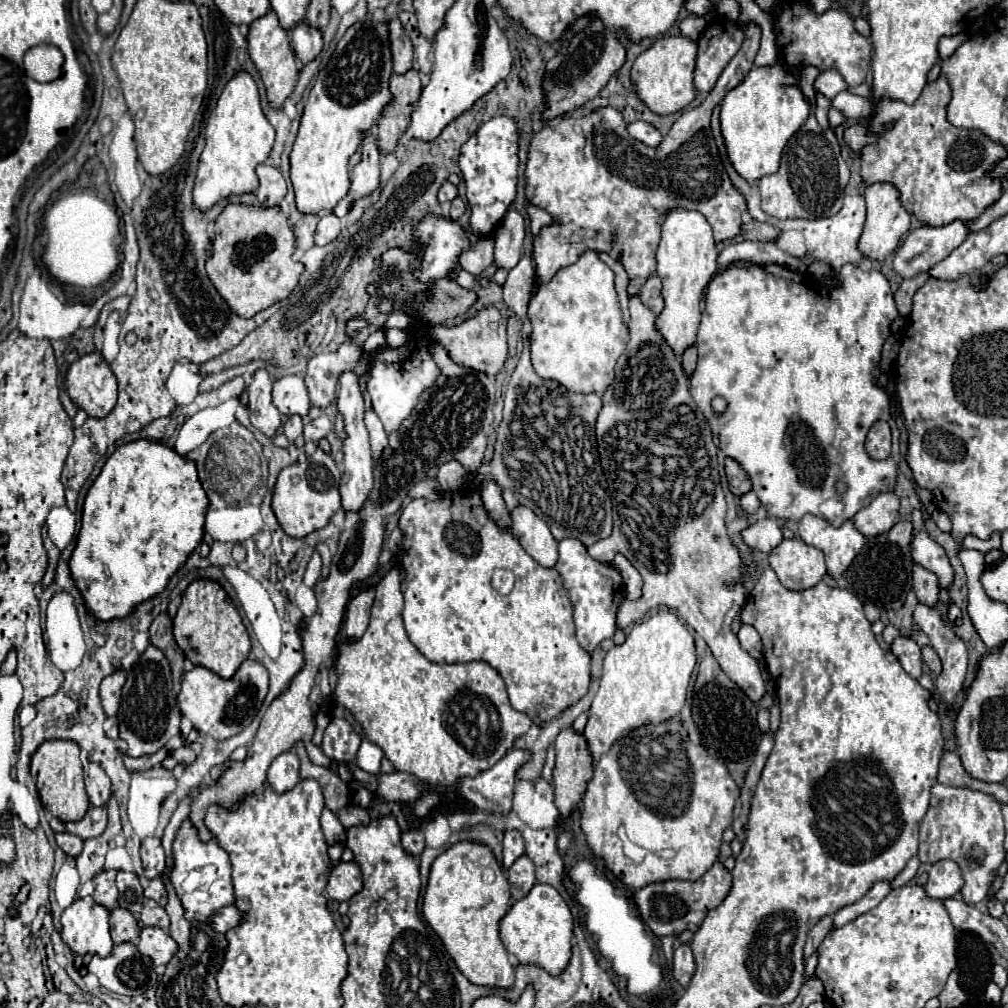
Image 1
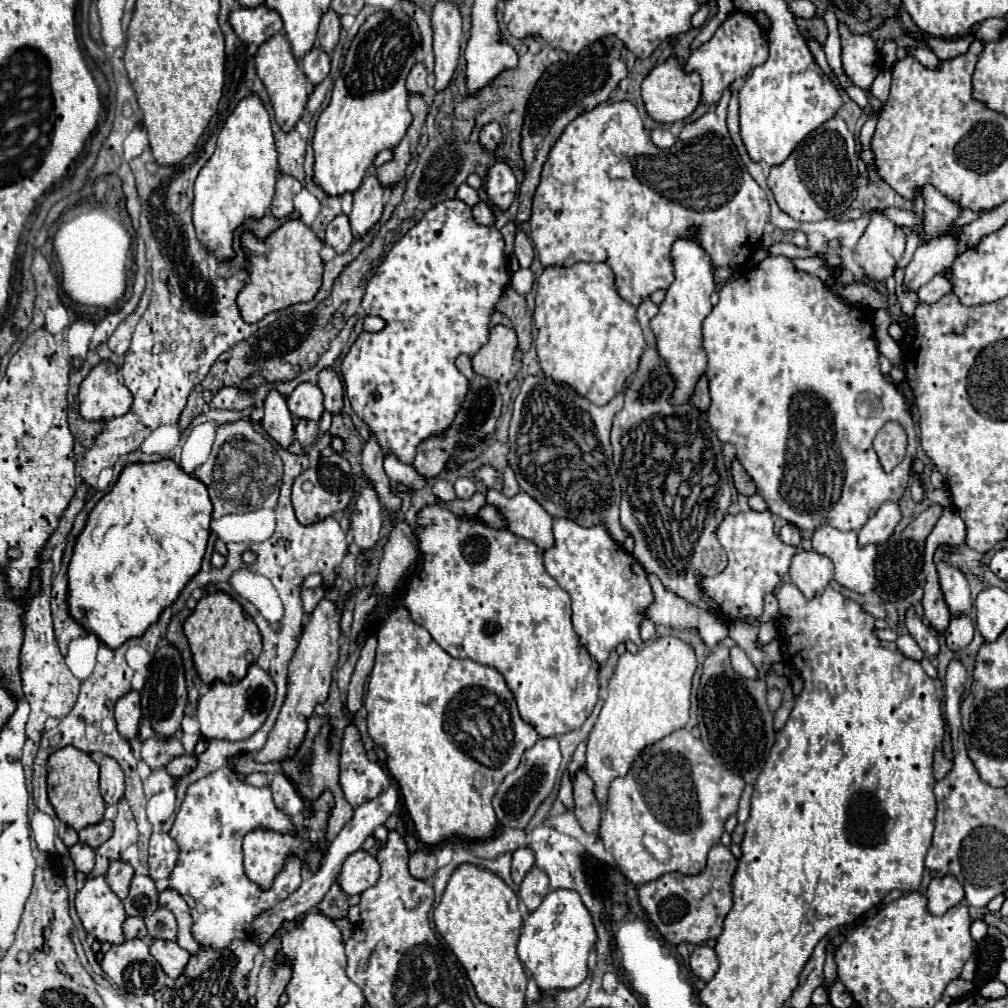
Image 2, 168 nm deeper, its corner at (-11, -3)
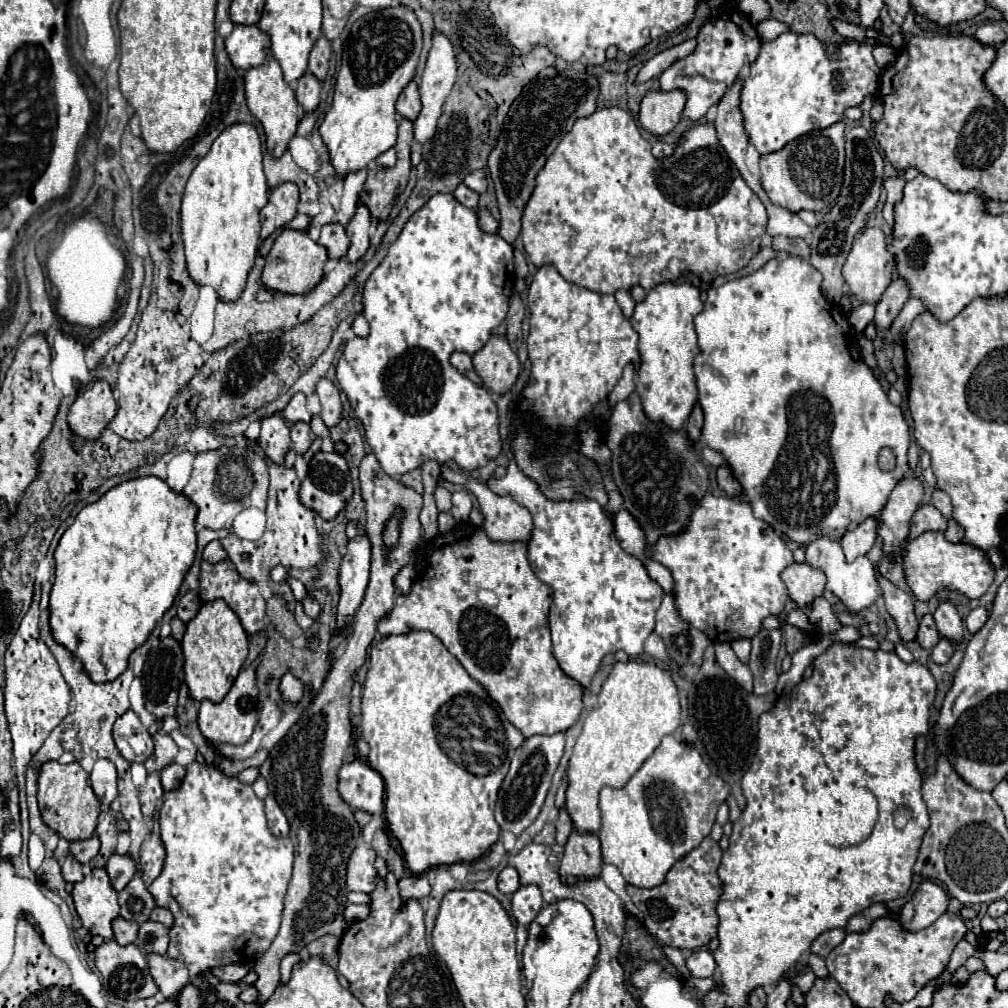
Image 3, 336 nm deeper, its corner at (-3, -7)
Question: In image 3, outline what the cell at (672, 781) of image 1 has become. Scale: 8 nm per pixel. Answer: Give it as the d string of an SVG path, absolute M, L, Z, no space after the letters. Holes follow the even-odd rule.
M666 736L654 754L642 764L642 768L632 776L626 788L602 788L600 792L600 810L602 826L598 838L602 842L602 858L606 864L614 864L628 884L638 888L654 888L664 882L668 870L684 860L700 842L710 834L712 824L716 822L716 812L720 804L730 796L730 786L716 776L698 750L690 744L682 744L674 736Z

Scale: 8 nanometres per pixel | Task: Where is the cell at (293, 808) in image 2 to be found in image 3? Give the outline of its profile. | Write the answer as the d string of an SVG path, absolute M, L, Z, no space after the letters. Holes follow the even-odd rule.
M272 794L266 796L266 818L268 818L268 826L276 836L288 836L288 820L282 812L282 808L278 806L278 802L274 800Z

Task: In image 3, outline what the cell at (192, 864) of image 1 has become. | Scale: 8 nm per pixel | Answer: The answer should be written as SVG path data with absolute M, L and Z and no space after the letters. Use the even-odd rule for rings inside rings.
M200 762L190 764L182 784L164 794L160 830L166 846L166 860L162 874L148 886L148 890L158 906L164 906L174 914L168 956L188 966L192 984L206 988L206 980L198 974L212 966L250 962L274 940L280 928L284 892L292 876L294 846L290 838L278 838L270 832L264 816L264 802L254 794L250 784L242 784L236 776L228 776L220 768Z

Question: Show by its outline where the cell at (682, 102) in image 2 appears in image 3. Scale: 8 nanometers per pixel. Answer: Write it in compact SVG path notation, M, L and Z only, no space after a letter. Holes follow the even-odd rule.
M650 90L640 104L640 126L656 136L668 134L680 120L686 104L684 90Z

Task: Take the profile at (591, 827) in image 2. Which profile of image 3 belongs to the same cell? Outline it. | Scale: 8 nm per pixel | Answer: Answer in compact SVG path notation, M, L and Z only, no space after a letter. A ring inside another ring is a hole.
M574 828L564 846L564 856L560 862L562 880L576 882L578 878L598 876L600 866L602 866L602 860L600 860L598 836L590 832L578 832Z

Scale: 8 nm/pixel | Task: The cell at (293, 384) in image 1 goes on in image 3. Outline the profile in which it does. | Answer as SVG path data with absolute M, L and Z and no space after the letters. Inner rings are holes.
M294 394L282 414L288 422L310 422L310 418L312 418L312 412L306 408L304 394Z

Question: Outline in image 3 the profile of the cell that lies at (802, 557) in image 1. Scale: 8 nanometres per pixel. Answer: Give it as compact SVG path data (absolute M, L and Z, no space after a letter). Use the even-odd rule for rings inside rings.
M794 562L782 572L782 580L788 588L790 598L796 602L798 608L806 608L812 604L814 598L822 596L826 574L820 568L812 568L810 564Z

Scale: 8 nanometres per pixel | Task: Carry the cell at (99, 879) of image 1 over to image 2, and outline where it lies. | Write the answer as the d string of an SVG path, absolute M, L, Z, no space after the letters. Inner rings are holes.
M114 860L106 872L106 882L108 886L112 888L112 892L124 900L128 896L128 888L130 888L130 882L132 882L132 876L134 876L134 868L128 864L128 862L122 862L122 860Z

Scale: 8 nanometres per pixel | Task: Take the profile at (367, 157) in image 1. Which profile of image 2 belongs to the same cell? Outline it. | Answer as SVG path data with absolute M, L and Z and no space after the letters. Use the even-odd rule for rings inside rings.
M366 176L362 186L354 192L354 208L350 212L350 224L356 238L362 238L382 216L382 192L376 176Z

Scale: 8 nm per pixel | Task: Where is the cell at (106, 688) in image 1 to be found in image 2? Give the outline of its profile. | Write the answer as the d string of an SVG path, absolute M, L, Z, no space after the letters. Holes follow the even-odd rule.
M128 692L124 698L116 702L116 722L118 722L118 732L124 740L134 740L138 738L138 724L140 724L140 694L138 692Z

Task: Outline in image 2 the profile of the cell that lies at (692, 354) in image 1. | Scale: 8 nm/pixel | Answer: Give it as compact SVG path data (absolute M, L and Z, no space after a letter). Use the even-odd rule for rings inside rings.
M702 376L696 384L696 390L694 390L694 396L692 396L692 404L700 410L700 412L706 412L708 410L708 404L710 404L710 396L708 396L708 380L706 376Z

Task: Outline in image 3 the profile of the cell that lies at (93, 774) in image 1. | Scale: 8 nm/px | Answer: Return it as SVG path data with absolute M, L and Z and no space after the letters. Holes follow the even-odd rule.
M104 758L96 760L94 770L90 774L90 784L92 784L92 790L104 808L108 808L112 804L112 800L118 796L116 780L118 780L116 766Z

